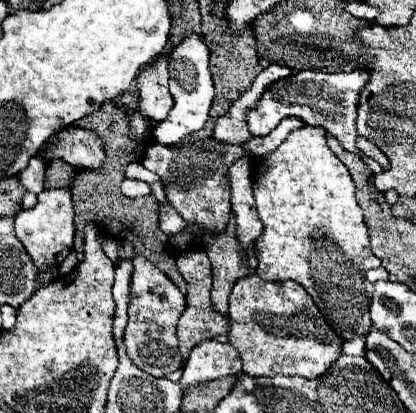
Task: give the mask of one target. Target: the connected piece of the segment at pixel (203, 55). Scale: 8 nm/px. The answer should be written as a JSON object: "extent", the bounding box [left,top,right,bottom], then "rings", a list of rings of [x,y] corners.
{"extent":[155,35,215,145],"rings":[[[189,35],[169,55],[169,91],[173,95],[173,109],[167,119],[155,125],[155,141],[161,145],[175,145],[189,133],[199,131],[209,119],[209,111],[215,95],[211,71],[209,71],[209,47],[201,35]]]}

